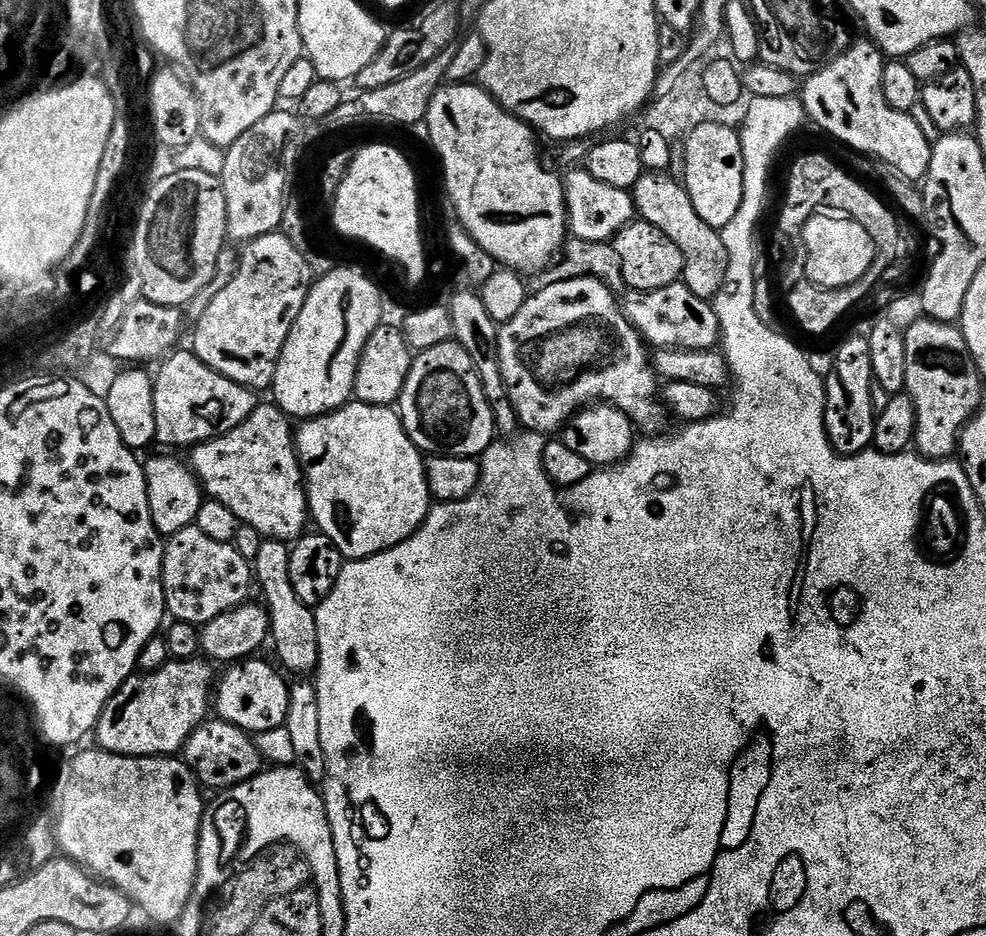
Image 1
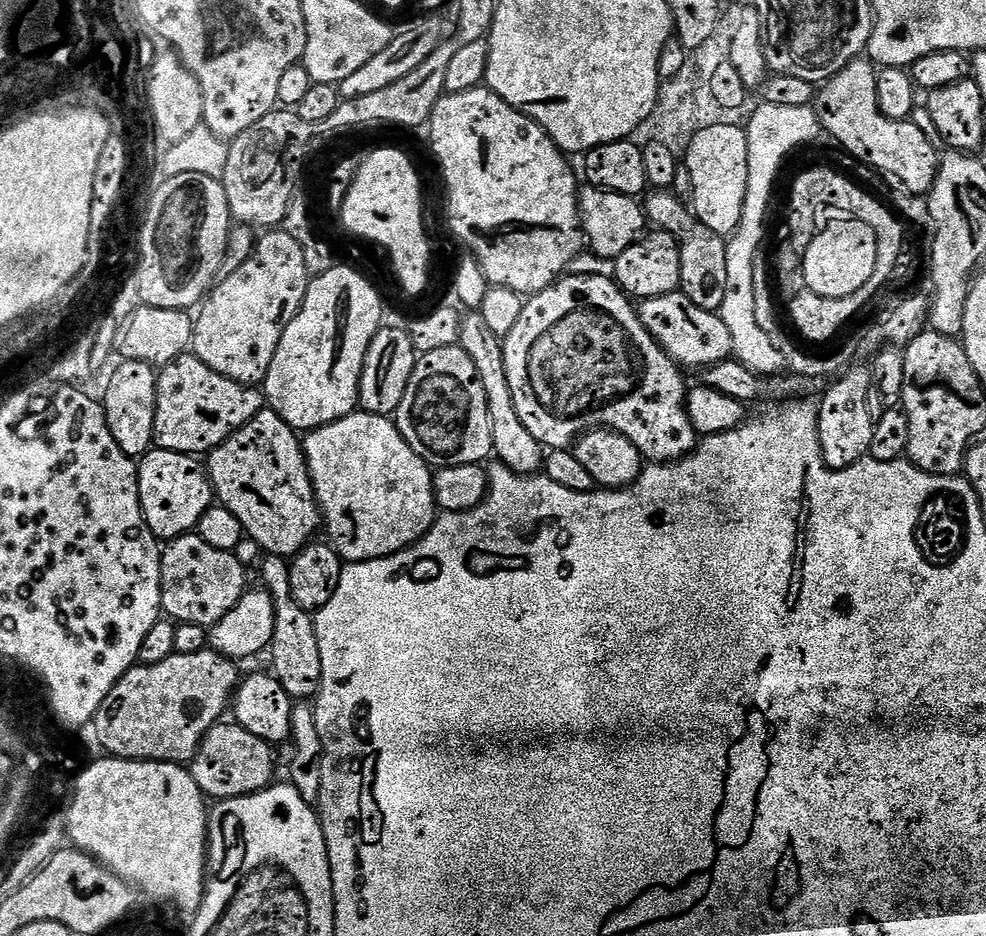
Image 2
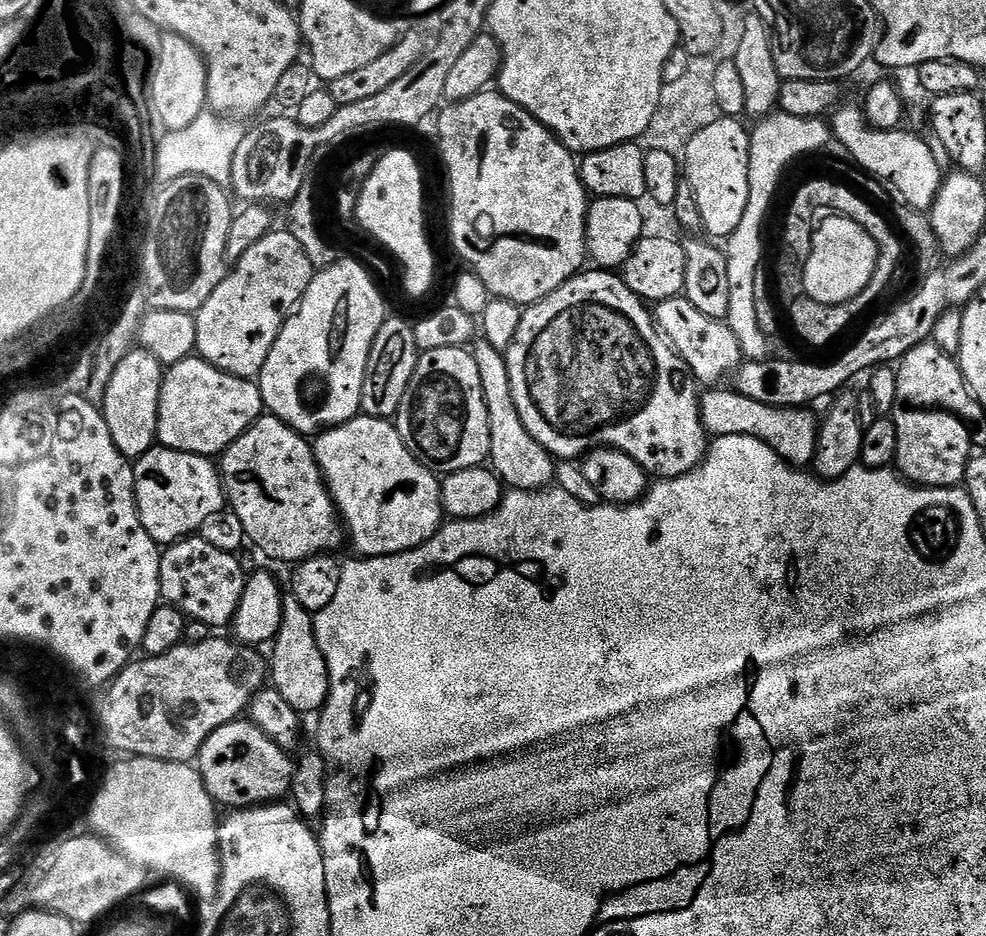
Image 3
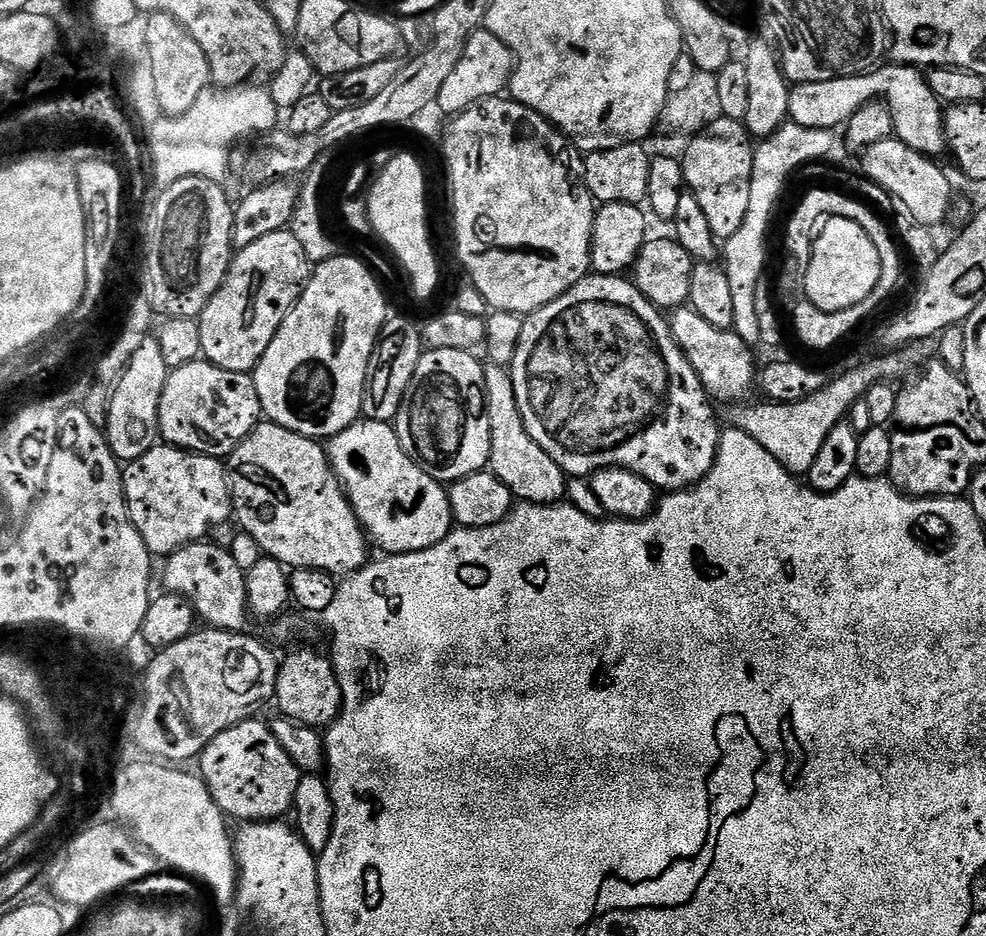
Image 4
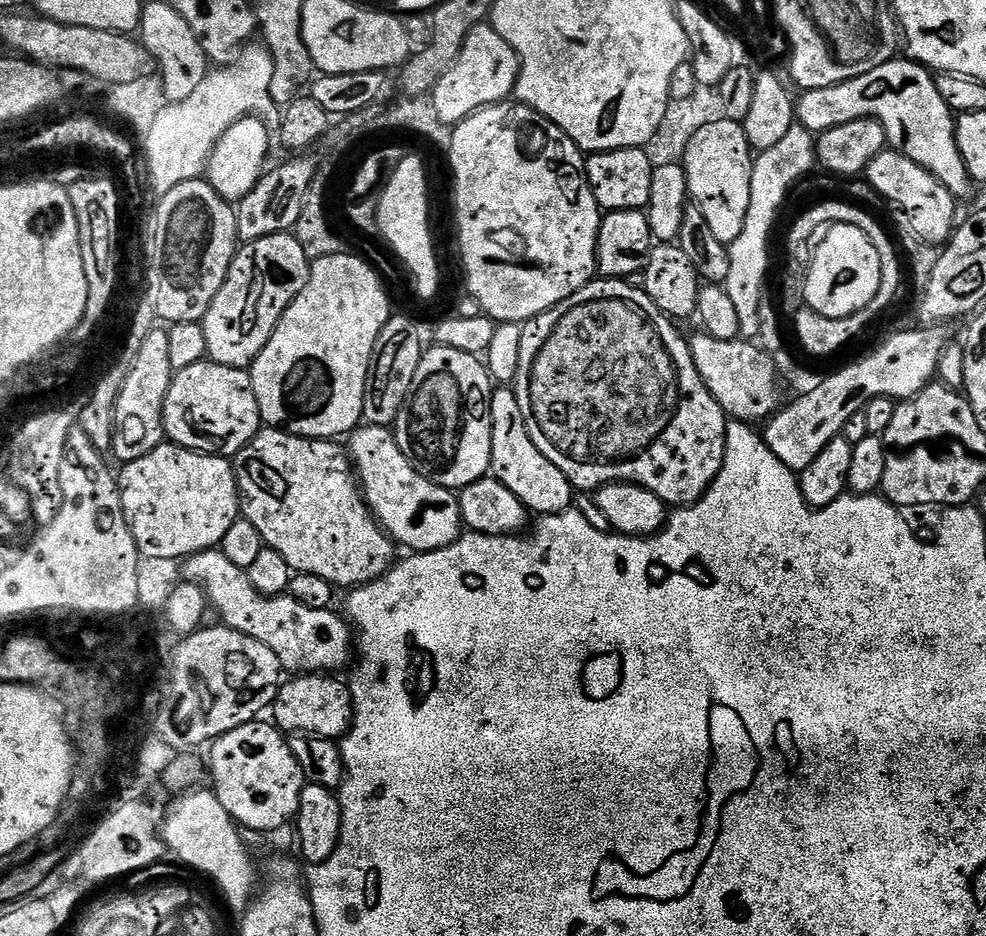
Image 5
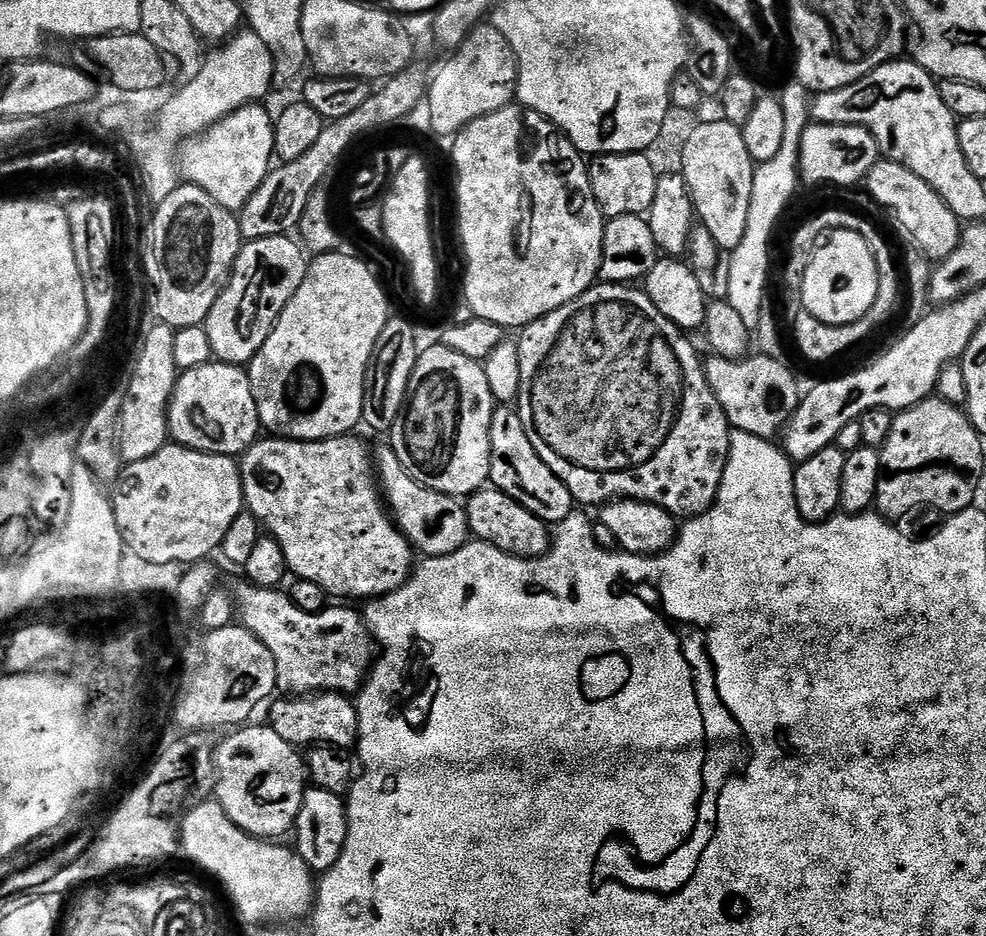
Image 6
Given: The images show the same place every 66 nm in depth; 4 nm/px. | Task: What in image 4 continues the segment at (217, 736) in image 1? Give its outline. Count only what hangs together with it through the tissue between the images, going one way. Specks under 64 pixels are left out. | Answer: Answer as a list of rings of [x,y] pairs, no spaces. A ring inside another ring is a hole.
[[[260,718],[243,720],[234,728],[228,728],[214,742],[204,747],[198,757],[199,775],[208,785],[210,794],[216,799],[216,804],[225,817],[237,816],[240,822],[276,822],[281,819],[284,811],[291,809],[296,803],[296,791],[302,773],[296,767],[296,763],[288,757],[286,750],[278,744],[278,738],[274,738],[271,727],[263,724]]]

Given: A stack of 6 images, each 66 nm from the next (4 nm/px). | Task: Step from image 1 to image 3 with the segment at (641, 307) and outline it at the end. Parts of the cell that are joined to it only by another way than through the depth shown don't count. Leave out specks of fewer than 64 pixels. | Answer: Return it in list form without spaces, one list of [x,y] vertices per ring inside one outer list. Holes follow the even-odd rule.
[[[681,294],[674,298],[666,298],[659,301],[654,308],[654,319],[656,325],[660,327],[665,338],[672,344],[672,349],[690,366],[690,370],[696,375],[697,381],[704,386],[716,386],[721,383],[724,375],[735,373],[742,363],[742,353],[740,351],[740,339],[734,334],[734,330],[723,320],[706,318],[702,310],[697,310],[692,305],[687,296]]]

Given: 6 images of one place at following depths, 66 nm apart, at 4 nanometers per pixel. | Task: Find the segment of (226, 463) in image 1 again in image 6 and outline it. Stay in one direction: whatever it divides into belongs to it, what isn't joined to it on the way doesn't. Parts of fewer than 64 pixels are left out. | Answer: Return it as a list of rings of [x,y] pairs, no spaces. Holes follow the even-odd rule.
[[[356,434],[346,436],[335,436],[329,440],[285,440],[283,438],[268,438],[272,440],[257,439],[256,443],[239,457],[240,477],[244,487],[244,503],[247,511],[252,512],[254,518],[260,522],[263,531],[282,546],[282,554],[286,554],[289,573],[297,580],[306,582],[318,582],[322,590],[328,592],[329,597],[341,596],[341,601],[367,602],[376,599],[378,596],[385,596],[394,590],[398,590],[408,581],[414,571],[414,549],[410,541],[400,531],[395,519],[390,515],[386,507],[386,501],[382,495],[382,489],[378,483],[378,473],[374,467],[374,456]]]

